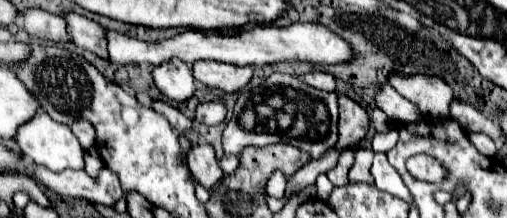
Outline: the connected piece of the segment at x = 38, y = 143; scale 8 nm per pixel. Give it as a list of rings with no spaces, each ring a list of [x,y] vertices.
[[[44,112],[36,114],[30,122],[26,122],[26,126],[18,128],[16,142],[22,148],[22,154],[30,156],[36,164],[46,166],[52,172],[62,172],[66,168],[74,168],[74,170],[82,170],[84,168],[84,150],[82,150],[78,138],[74,136],[74,132],[70,130],[70,126],[52,120]]]

